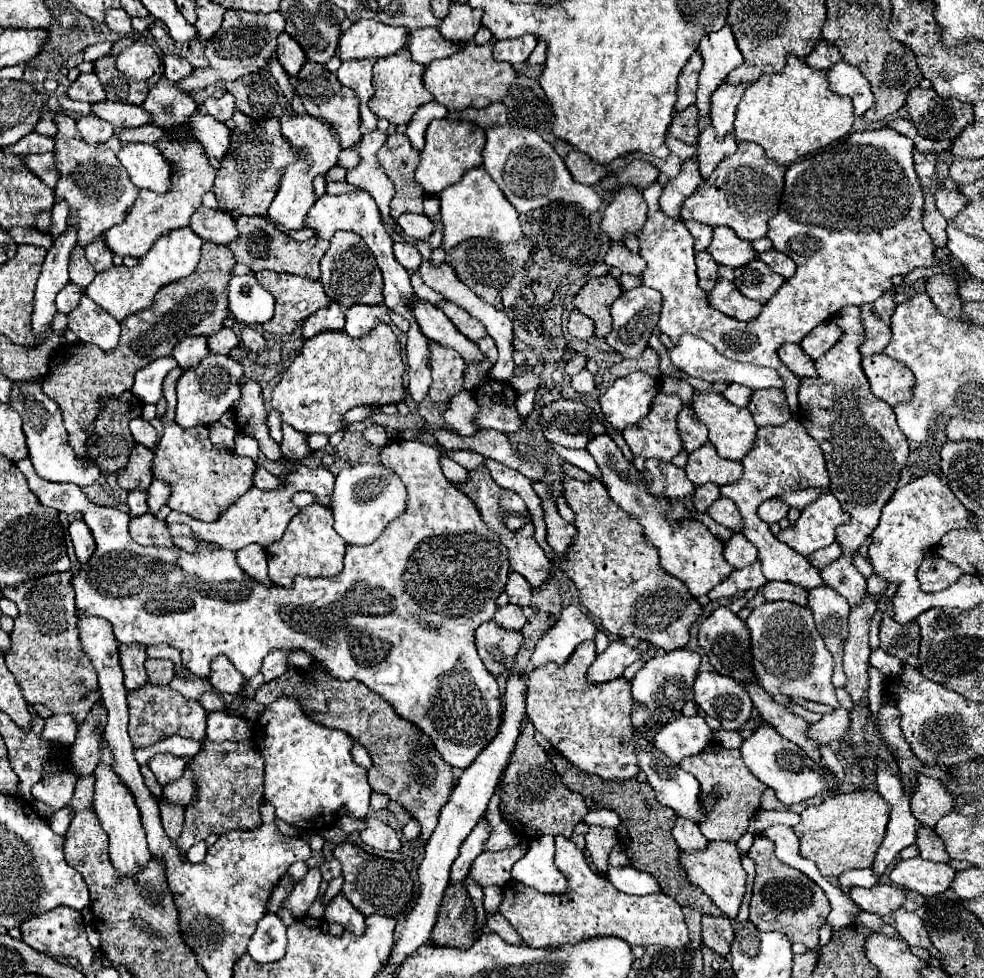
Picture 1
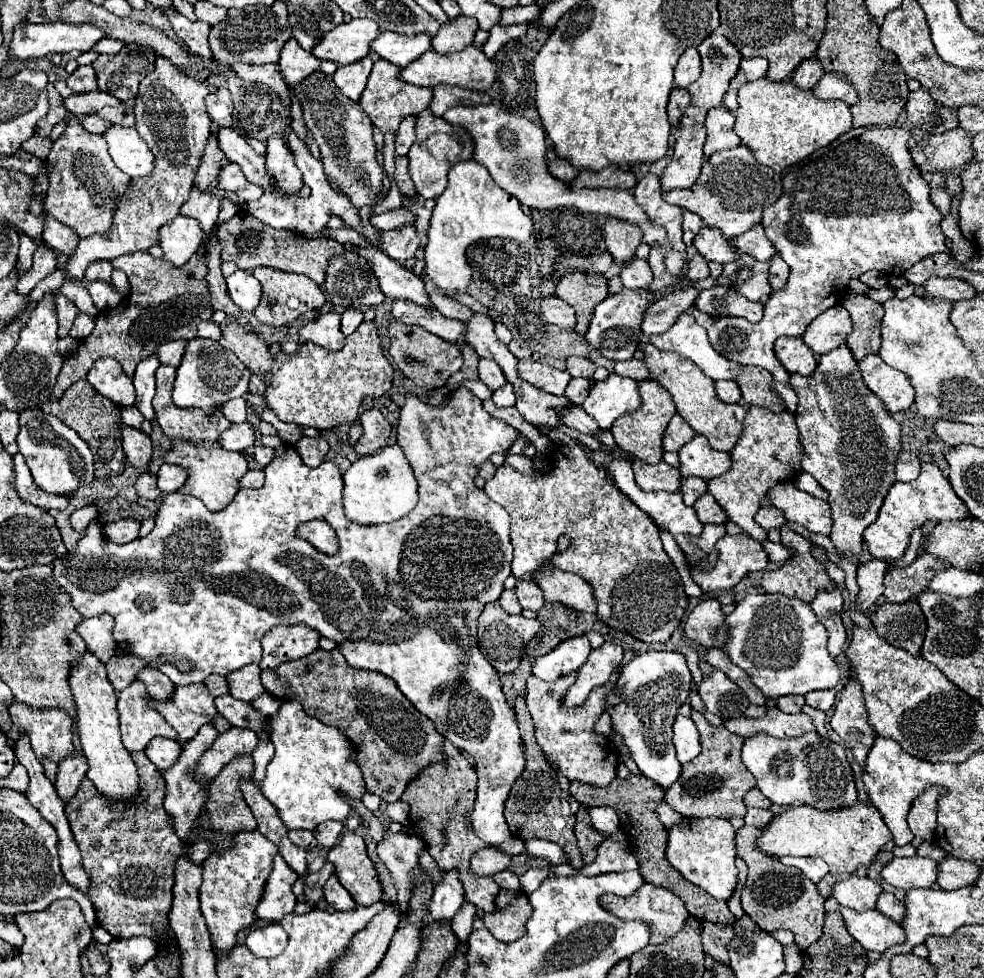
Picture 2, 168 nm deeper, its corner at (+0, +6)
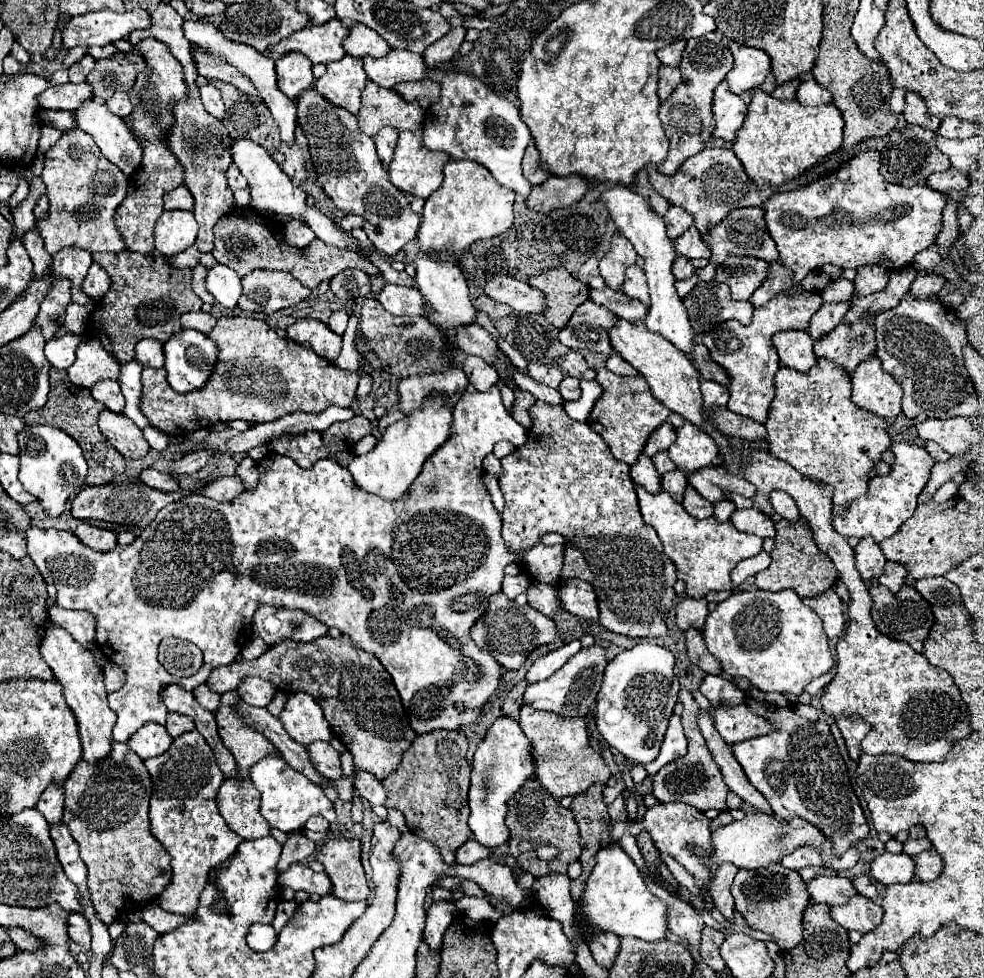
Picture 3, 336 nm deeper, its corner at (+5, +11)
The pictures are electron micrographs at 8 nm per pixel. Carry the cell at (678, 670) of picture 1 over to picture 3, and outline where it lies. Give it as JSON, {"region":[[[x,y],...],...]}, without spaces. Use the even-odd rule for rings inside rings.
{"region":[[[636,645],[616,655],[604,671],[594,711],[596,727],[610,747],[640,765],[652,763],[660,755],[660,745],[680,691],[674,663],[676,657],[660,645]]]}

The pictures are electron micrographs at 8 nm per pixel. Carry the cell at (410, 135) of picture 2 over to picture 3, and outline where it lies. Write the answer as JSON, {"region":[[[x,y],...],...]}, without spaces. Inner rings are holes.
{"region":[[[384,127],[376,137],[374,137],[374,143],[376,143],[376,151],[378,151],[378,157],[380,161],[386,165],[390,165],[390,159],[394,155],[394,145],[398,141],[398,129],[394,127]]]}

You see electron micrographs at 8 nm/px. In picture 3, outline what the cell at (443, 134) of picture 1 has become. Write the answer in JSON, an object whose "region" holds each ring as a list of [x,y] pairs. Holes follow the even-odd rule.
{"region":[[[424,121],[420,123],[418,131],[400,131],[400,139],[394,151],[394,159],[388,167],[388,177],[390,181],[406,193],[412,193],[416,197],[430,197],[444,181],[444,173],[442,167],[446,161],[450,161],[450,155],[444,151],[430,151],[424,147],[424,139],[422,139],[422,129],[424,129]]]}

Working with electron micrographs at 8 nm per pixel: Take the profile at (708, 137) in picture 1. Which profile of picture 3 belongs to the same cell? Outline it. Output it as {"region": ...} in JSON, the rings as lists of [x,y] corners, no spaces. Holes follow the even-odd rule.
{"region":[[[722,81],[716,91],[714,91],[714,103],[712,103],[712,113],[714,113],[714,139],[724,139],[726,143],[732,143],[734,131],[742,125],[744,113],[746,113],[746,103],[738,95],[730,95],[726,89],[726,81]]]}

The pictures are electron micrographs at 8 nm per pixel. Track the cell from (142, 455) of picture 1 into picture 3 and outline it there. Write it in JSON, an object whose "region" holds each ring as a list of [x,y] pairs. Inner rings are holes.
{"region":[[[104,409],[102,415],[98,417],[98,425],[104,437],[118,449],[120,455],[130,459],[140,459],[148,453],[150,445],[142,437],[142,429],[124,415]]]}

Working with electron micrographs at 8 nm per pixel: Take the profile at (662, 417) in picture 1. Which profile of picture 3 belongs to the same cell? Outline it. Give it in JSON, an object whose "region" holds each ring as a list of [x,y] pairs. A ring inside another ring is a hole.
{"region":[[[602,367],[602,369],[598,369],[596,379],[604,387],[604,393],[598,399],[598,403],[594,405],[588,425],[592,429],[596,429],[596,433],[600,433],[604,437],[604,441],[608,441],[610,451],[618,461],[634,465],[638,461],[638,457],[642,455],[650,433],[668,419],[670,409],[664,407],[652,395],[646,379],[640,375],[622,377],[622,375],[614,375],[606,367]]]}

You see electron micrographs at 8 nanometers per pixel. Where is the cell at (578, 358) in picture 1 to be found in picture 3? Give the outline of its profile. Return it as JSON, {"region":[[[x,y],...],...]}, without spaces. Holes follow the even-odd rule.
{"region":[[[570,351],[570,353],[566,353],[566,355],[562,357],[562,367],[566,369],[568,375],[574,375],[574,377],[578,377],[578,379],[580,379],[580,377],[584,375],[584,371],[588,369],[586,359],[584,359],[578,351]]]}

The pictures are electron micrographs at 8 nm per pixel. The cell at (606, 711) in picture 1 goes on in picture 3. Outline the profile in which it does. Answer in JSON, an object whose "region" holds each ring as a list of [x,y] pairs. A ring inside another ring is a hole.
{"region":[[[524,705],[520,709],[520,725],[532,743],[536,775],[542,785],[556,797],[584,793],[586,787],[594,783],[608,783],[610,769],[606,767],[602,755],[590,745],[586,733],[586,723],[580,717],[560,717],[556,713],[546,713]]]}

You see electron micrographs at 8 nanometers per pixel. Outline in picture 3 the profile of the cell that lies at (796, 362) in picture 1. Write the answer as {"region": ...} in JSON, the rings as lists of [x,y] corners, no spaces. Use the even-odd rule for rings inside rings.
{"region":[[[780,331],[772,337],[772,343],[784,367],[792,367],[796,371],[808,371],[810,367],[816,365],[812,339],[806,331]]]}

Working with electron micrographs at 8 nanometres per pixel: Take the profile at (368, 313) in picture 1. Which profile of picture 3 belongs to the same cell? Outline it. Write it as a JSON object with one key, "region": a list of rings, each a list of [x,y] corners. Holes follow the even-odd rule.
{"region":[[[346,309],[334,311],[332,317],[328,319],[328,327],[330,327],[334,333],[338,333],[338,335],[342,335],[342,333],[346,331],[346,323],[348,323],[348,313],[346,313]]]}

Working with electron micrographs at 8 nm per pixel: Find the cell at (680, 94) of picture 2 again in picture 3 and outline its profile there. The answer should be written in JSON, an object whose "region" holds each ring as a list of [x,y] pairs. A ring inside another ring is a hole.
{"region":[[[662,65],[660,67],[660,81],[658,81],[658,97],[662,103],[668,101],[668,97],[674,93],[678,83],[680,83],[680,71]]]}

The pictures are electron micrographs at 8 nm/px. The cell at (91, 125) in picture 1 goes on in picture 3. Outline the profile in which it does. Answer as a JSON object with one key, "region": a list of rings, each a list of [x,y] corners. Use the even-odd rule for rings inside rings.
{"region":[[[114,93],[108,101],[102,101],[102,103],[110,109],[110,113],[114,113],[122,119],[126,119],[132,113],[132,103],[130,103],[128,93]]]}

